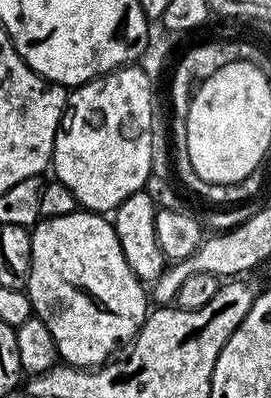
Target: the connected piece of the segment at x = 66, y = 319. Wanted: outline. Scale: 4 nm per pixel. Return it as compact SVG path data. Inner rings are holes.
M77 210L65 216L41 219L31 234L32 265L26 291L35 315L44 320L46 326L50 326L50 334L54 334L59 359L74 368L98 368L108 363L121 349L131 345L150 311L149 293L130 270L126 254L122 254L115 223L107 215Z

